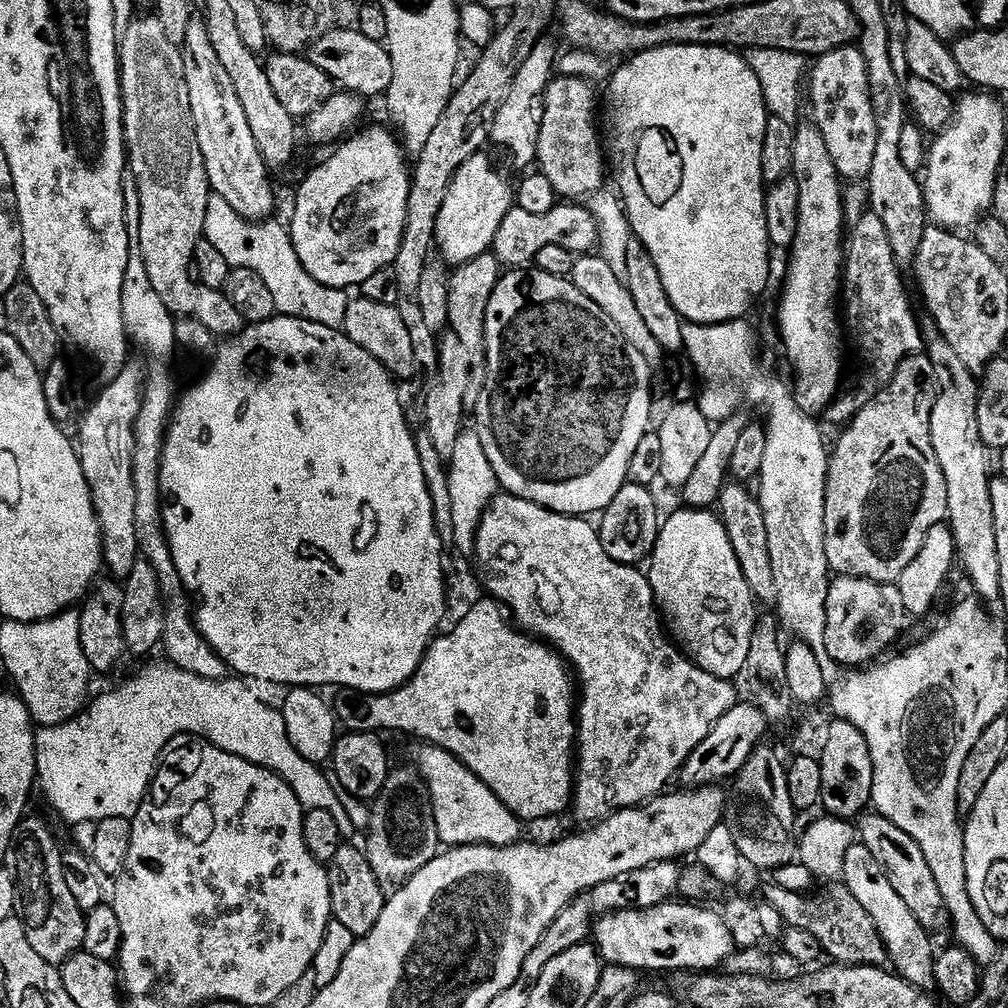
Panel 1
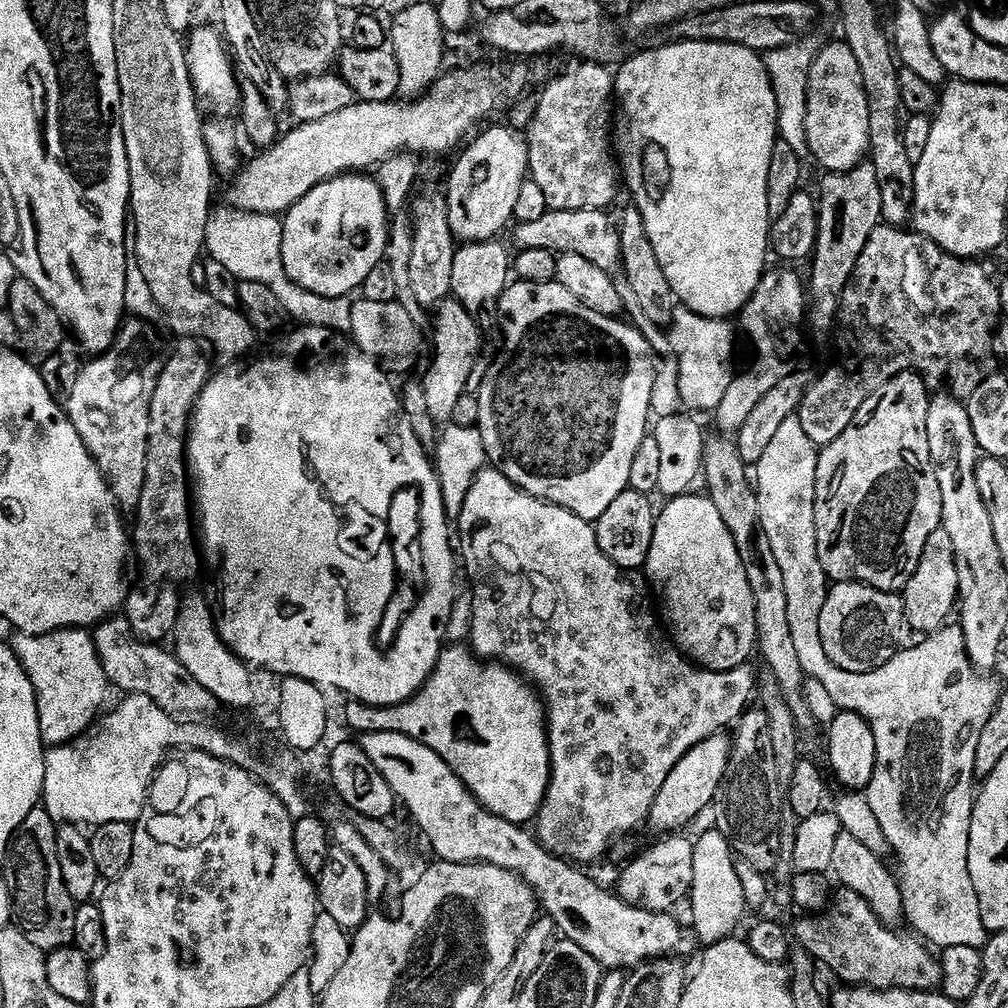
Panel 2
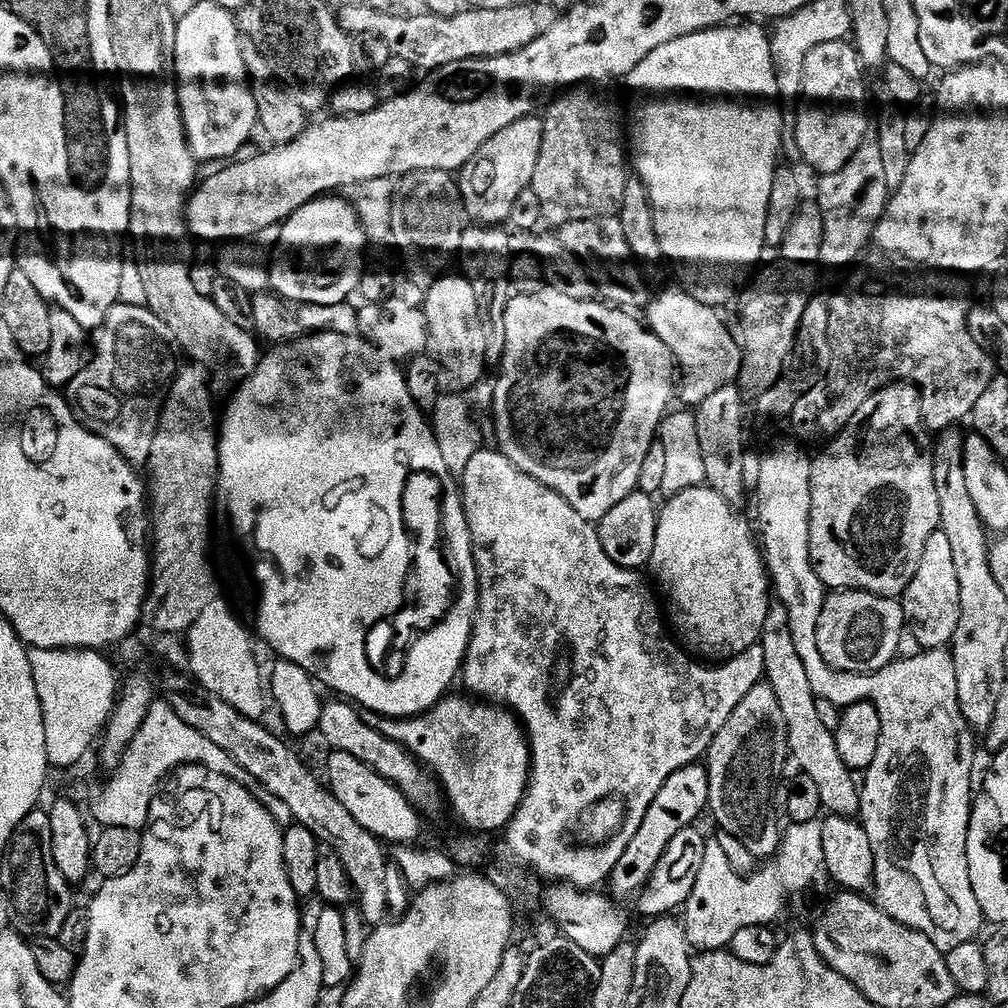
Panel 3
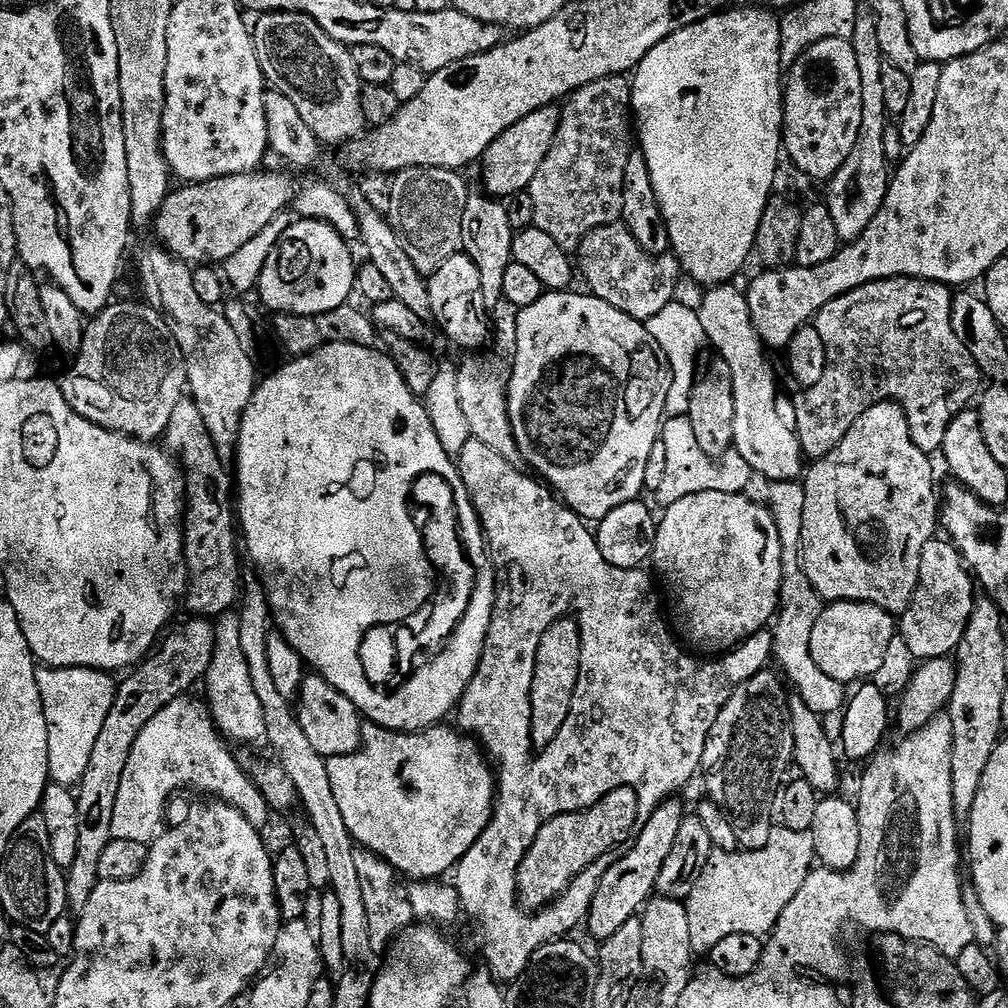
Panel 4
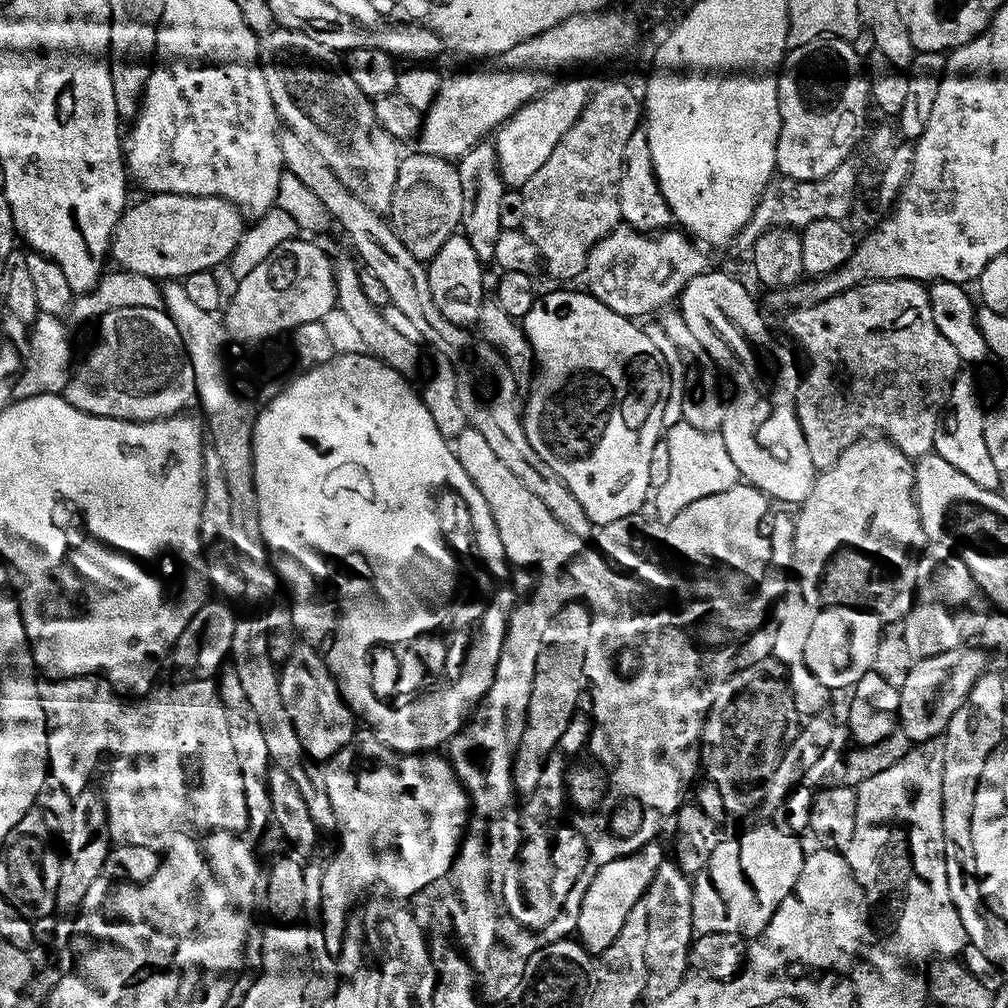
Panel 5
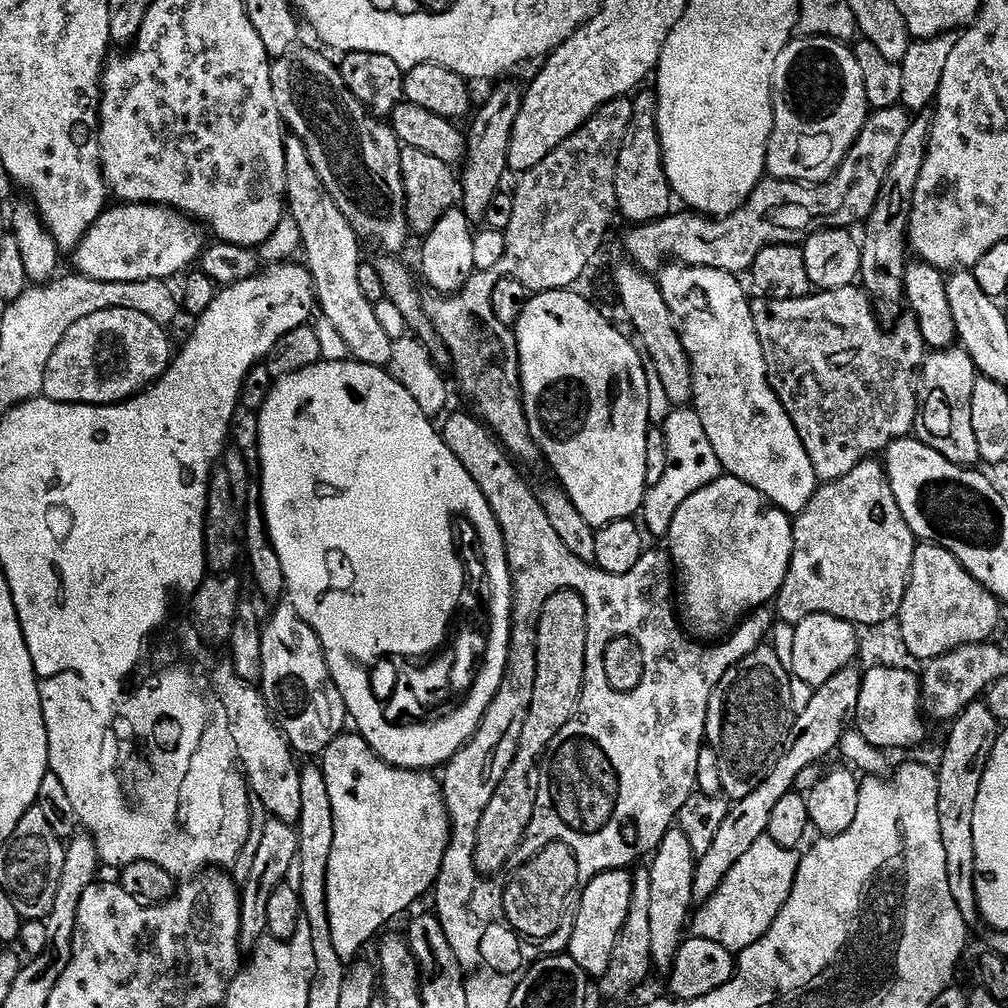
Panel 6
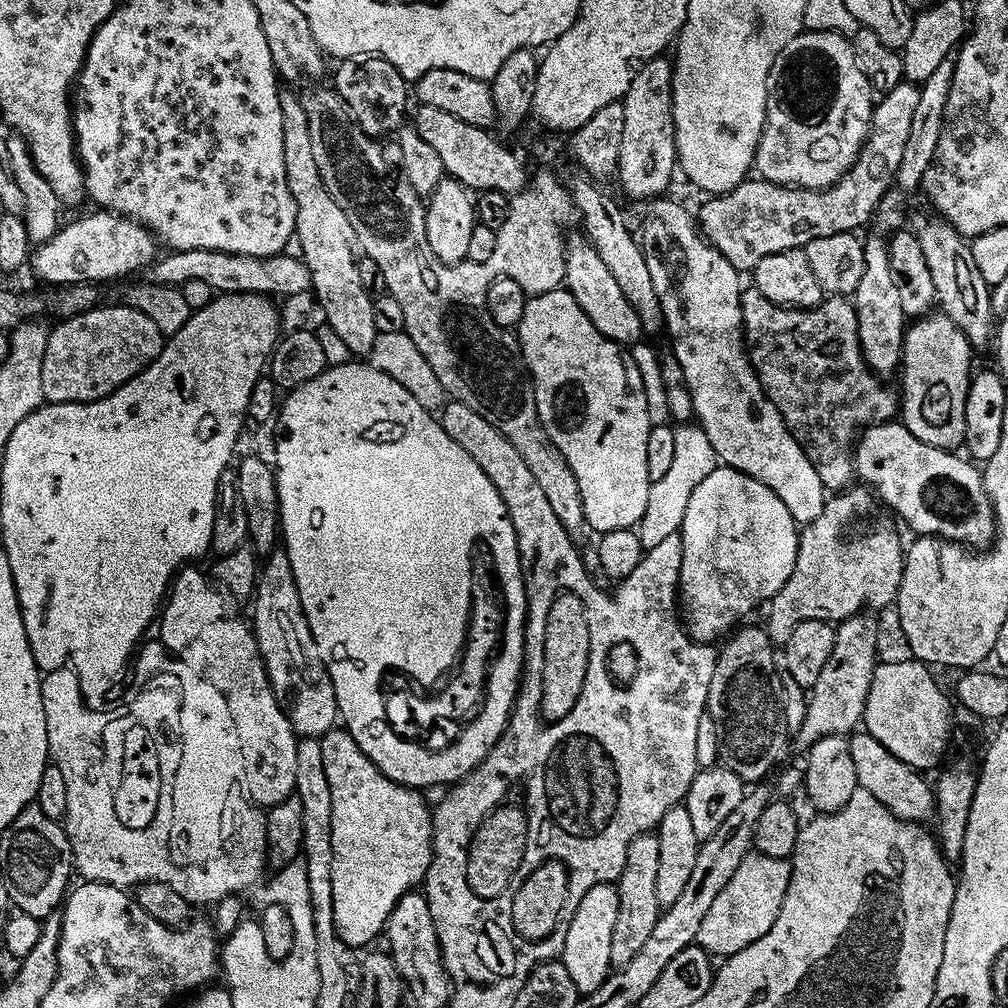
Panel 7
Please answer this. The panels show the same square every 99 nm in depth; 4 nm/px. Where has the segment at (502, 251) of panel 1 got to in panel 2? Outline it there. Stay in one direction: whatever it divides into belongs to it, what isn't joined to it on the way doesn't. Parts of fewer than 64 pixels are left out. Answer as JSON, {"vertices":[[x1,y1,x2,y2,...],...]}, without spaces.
{"vertices":[[551,210,538,222,517,223,516,244,520,250,550,250,563,255,581,255,602,270,616,274,621,271,622,242,617,221,608,217,604,210,574,210,553,212]]}

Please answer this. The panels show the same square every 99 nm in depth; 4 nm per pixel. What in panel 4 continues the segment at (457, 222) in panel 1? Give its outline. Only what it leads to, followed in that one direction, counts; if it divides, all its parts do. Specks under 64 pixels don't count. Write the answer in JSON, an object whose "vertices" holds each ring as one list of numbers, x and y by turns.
{"vertices":[[549,106,522,118,510,130,506,130,490,145,482,157,484,164,483,191,493,198,509,198,527,190,538,166,546,158,550,146,556,140,562,112,559,107]]}

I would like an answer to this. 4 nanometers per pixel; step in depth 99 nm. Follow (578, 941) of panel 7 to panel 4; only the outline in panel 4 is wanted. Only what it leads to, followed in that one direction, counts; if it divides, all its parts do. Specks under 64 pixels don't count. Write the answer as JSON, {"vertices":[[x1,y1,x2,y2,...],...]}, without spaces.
{"vertices":[[669,798,663,804,659,804,647,817,648,821,646,821,647,819,643,821,642,827,636,832,630,847,624,853,629,852,621,860,614,861,599,877,597,896,593,900,592,908,586,919,586,928,597,936,597,941,608,940,610,934,615,934,625,922,630,922,630,918,637,916,648,901,653,899,658,874,662,874,662,866,666,866,666,858,670,858,670,850,674,850,674,842,678,839,678,830,682,830,685,815,686,809,680,798]]}

